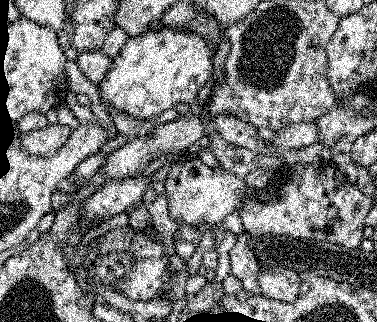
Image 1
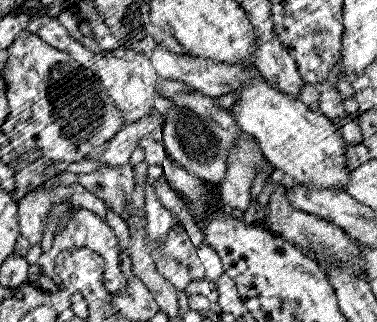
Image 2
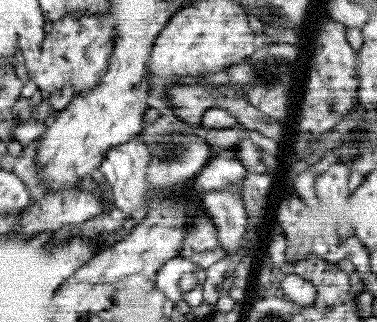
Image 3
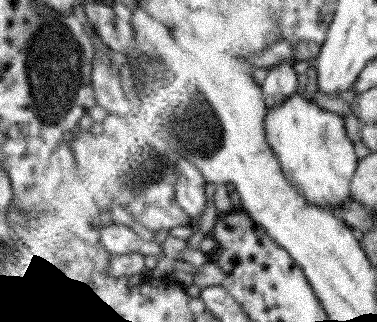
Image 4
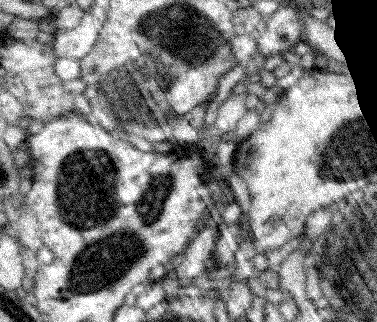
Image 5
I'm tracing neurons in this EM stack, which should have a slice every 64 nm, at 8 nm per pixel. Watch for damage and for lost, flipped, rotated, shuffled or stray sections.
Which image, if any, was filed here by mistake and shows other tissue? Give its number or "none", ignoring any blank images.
5

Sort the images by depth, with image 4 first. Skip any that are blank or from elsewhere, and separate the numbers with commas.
4, 2, 3, 1

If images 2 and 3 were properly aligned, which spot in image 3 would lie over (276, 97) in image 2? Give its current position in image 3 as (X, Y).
(93, 108)

